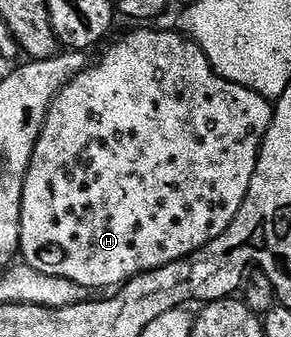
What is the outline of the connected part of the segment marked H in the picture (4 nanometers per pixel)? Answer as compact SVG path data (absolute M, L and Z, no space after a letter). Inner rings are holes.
M142 26L139 32L130 32L127 36L122 36L102 57L99 58L98 64L91 63L82 71L79 76L74 76L58 93L54 96L52 106L46 115L44 126L40 130L38 140L34 144L32 150L32 158L28 166L28 174L26 181L22 187L22 213L20 214L20 249L21 259L28 266L32 266L32 270L40 270L40 274L56 274L56 278L68 278L68 282L76 282L80 286L84 286L88 290L94 288L110 288L117 289L134 276L139 276L141 272L151 272L165 264L171 264L177 260L183 260L186 256L198 252L208 242L212 242L220 234L224 234L224 230L228 230L228 226L232 222L232 218L236 218L236 214L240 210L240 206L244 206L244 198L248 194L248 186L252 182L252 174L256 174L256 162L258 161L258 149L262 147L262 139L266 137L266 131L270 125L270 119L274 116L274 109L271 101L265 96L256 94L252 90L248 90L239 84L233 84L224 79L223 76L217 76L214 68L208 62L208 58L202 52L200 45L195 44L193 40L187 38L181 31L175 32L153 32L153 27Z

